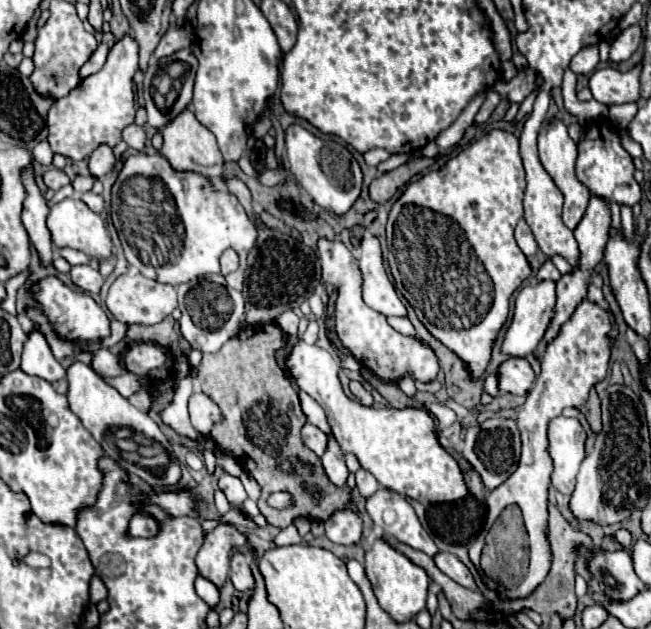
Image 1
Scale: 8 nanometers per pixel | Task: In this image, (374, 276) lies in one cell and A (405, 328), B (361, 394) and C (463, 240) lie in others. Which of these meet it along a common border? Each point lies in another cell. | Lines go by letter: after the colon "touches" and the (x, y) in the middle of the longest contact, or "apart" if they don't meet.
A: touches (396, 315)
B: apart
C: touches (396, 289)

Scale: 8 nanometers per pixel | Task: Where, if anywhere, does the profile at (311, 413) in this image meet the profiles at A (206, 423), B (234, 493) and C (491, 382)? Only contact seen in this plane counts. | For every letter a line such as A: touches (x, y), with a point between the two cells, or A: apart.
A: apart
B: apart
C: apart

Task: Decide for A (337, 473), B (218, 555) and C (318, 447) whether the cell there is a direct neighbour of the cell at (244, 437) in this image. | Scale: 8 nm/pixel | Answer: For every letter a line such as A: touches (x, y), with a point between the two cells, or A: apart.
A: touches (329, 478)
B: apart
C: touches (306, 444)

